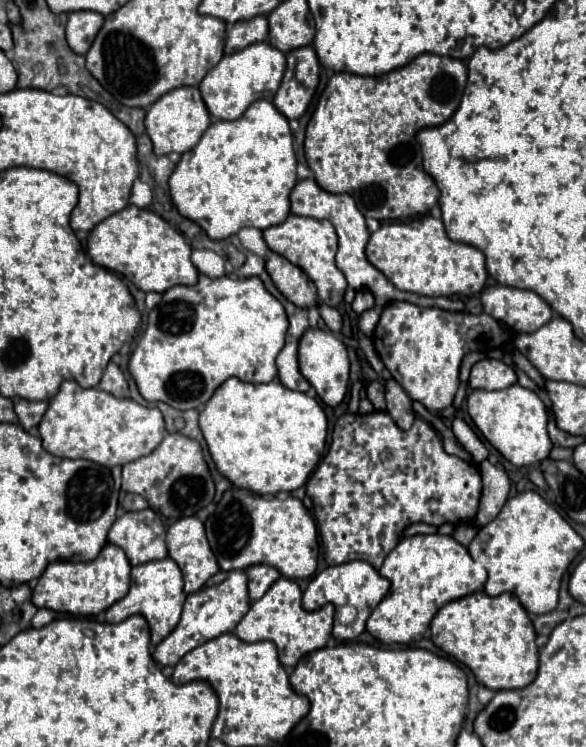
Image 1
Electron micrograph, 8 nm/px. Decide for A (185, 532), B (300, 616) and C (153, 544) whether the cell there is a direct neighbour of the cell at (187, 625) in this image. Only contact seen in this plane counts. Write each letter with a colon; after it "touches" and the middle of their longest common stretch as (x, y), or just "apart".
A: touches (204, 583)
B: touches (242, 617)
C: apart

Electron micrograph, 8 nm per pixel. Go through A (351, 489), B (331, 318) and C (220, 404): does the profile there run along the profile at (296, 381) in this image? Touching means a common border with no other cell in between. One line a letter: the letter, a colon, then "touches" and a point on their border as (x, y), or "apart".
A: apart
B: apart
C: touches (289, 387)

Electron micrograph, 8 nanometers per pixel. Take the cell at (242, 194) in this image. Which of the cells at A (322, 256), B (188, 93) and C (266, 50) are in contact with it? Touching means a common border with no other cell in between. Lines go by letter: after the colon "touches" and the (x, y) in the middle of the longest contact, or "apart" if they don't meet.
A: touches (278, 223)
B: touches (198, 139)
C: touches (244, 111)

